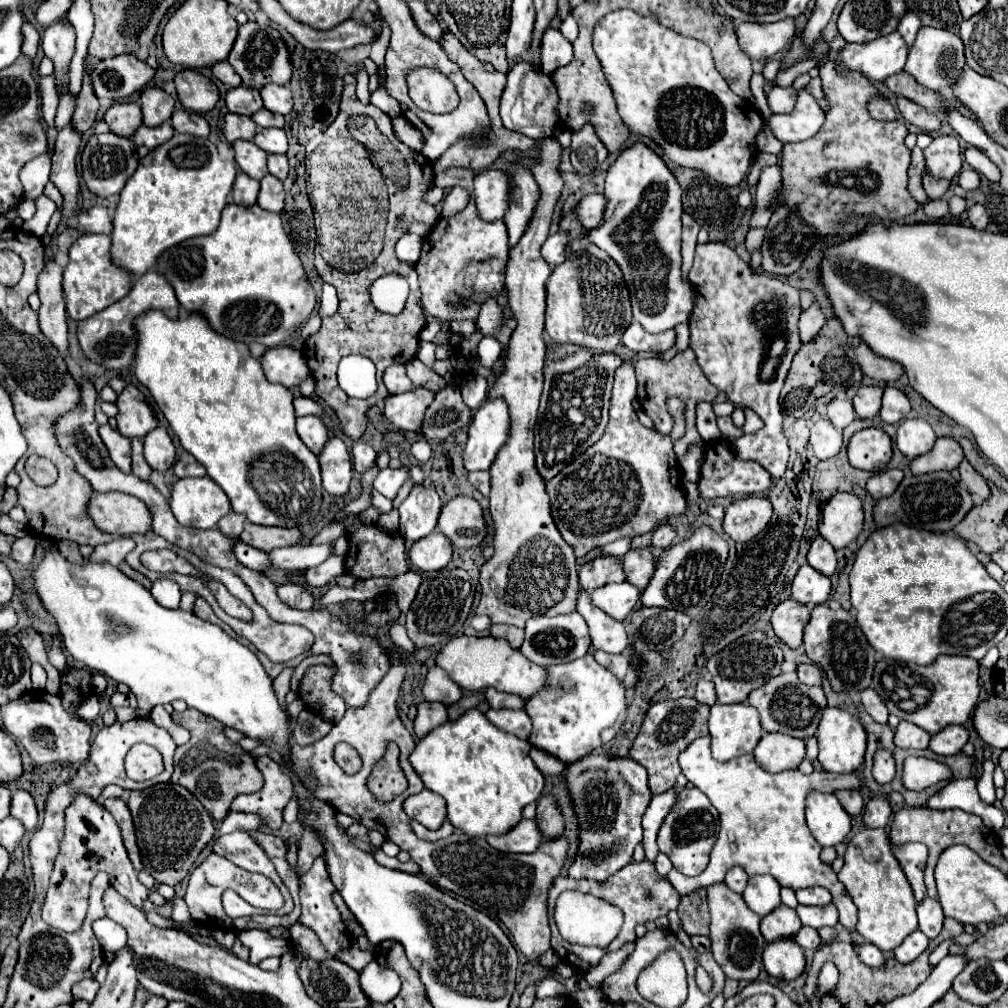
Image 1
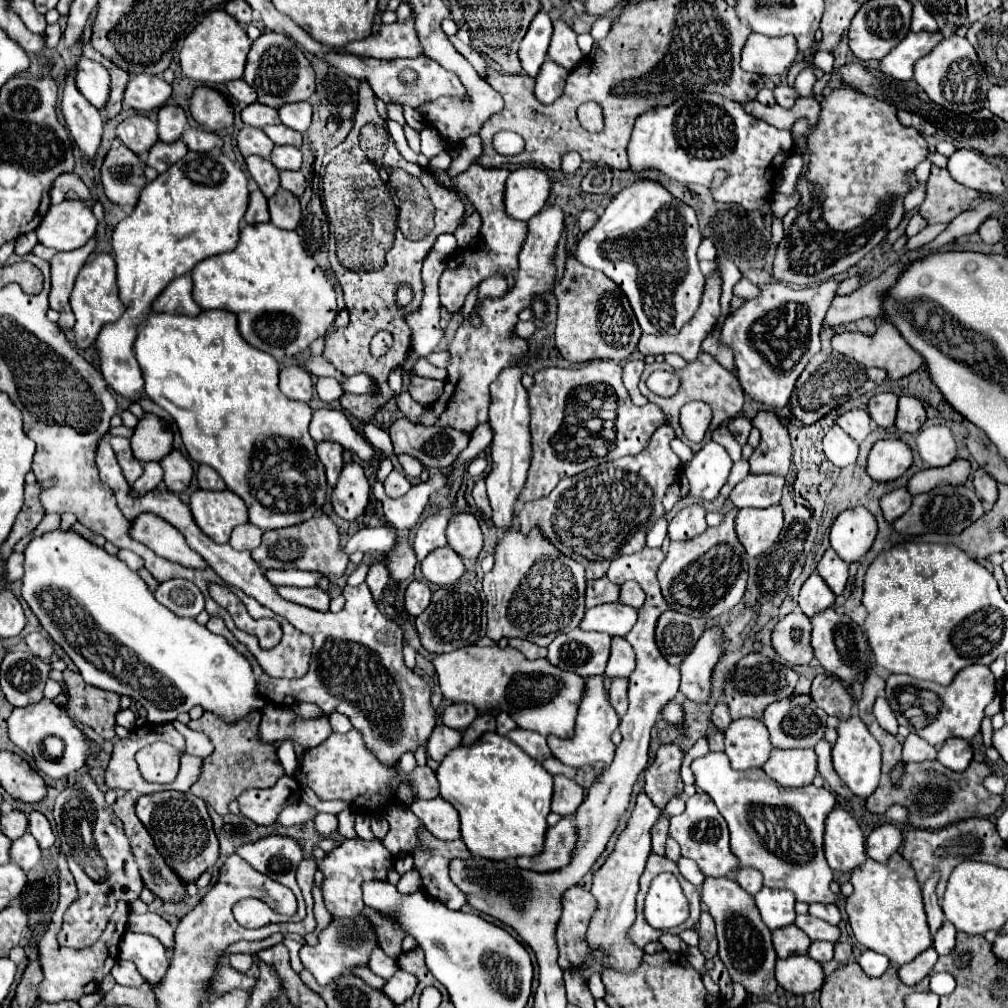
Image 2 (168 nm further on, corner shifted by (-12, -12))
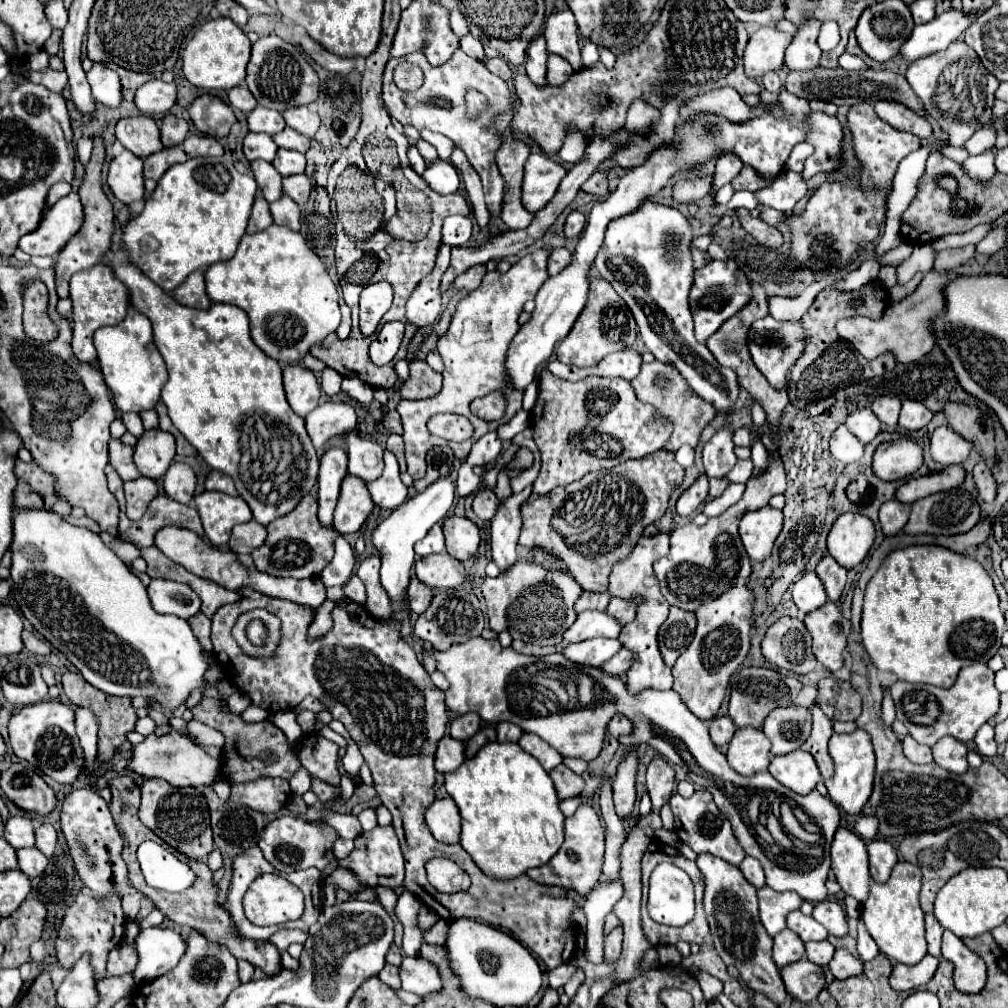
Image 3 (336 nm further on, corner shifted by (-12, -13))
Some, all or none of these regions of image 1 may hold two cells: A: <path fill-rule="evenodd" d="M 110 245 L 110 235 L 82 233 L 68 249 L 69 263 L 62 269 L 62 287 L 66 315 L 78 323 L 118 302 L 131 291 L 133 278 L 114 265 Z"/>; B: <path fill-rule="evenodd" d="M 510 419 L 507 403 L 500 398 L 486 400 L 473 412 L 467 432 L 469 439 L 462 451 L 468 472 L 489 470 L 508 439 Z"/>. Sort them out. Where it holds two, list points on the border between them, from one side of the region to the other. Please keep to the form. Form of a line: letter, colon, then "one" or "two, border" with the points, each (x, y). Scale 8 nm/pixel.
A: one
B: one

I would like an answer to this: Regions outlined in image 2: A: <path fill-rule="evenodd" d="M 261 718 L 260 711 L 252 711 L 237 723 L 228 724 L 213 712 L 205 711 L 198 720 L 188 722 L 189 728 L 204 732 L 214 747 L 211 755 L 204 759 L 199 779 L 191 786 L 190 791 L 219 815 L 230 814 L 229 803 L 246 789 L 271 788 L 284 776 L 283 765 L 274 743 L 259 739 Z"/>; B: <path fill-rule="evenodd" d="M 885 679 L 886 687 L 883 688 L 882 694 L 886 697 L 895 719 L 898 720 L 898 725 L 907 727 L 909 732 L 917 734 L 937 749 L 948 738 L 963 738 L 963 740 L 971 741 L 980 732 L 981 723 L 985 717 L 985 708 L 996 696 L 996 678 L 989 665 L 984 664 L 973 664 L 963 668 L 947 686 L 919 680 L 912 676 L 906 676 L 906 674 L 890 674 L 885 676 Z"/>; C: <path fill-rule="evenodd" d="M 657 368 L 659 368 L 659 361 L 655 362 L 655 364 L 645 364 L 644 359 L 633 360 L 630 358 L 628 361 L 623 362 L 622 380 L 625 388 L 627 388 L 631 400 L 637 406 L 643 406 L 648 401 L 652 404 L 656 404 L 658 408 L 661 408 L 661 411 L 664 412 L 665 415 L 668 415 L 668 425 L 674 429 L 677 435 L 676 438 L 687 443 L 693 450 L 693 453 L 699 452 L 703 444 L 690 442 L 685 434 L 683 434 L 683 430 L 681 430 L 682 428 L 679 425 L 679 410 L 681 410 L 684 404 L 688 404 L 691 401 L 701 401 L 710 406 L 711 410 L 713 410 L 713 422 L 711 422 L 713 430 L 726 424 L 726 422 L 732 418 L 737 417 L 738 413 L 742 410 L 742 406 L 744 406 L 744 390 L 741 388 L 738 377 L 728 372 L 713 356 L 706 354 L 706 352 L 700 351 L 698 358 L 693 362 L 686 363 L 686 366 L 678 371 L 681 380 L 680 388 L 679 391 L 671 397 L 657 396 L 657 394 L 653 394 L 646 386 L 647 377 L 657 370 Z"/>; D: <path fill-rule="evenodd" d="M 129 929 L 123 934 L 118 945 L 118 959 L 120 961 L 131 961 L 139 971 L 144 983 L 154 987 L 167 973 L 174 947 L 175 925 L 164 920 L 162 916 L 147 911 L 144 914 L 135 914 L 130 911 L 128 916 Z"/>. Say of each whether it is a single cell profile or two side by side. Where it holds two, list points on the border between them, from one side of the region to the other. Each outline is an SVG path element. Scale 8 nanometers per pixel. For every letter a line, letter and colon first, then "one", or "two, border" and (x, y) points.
A: one
B: one
C: two, border (646, 364), (642, 369), (637, 387), (648, 400)
D: two, border (129, 929), (154, 935), (169, 953)

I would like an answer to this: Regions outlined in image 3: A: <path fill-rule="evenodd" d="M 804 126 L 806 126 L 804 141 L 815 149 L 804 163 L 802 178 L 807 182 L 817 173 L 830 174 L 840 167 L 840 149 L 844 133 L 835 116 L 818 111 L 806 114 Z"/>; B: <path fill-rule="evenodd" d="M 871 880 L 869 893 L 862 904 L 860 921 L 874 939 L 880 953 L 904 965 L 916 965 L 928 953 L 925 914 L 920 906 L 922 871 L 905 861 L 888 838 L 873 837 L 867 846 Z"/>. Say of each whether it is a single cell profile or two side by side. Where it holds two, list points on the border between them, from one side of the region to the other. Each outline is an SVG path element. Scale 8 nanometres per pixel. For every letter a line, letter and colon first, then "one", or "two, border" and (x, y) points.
A: one
B: two, border (900, 857), (884, 882), (871, 880)

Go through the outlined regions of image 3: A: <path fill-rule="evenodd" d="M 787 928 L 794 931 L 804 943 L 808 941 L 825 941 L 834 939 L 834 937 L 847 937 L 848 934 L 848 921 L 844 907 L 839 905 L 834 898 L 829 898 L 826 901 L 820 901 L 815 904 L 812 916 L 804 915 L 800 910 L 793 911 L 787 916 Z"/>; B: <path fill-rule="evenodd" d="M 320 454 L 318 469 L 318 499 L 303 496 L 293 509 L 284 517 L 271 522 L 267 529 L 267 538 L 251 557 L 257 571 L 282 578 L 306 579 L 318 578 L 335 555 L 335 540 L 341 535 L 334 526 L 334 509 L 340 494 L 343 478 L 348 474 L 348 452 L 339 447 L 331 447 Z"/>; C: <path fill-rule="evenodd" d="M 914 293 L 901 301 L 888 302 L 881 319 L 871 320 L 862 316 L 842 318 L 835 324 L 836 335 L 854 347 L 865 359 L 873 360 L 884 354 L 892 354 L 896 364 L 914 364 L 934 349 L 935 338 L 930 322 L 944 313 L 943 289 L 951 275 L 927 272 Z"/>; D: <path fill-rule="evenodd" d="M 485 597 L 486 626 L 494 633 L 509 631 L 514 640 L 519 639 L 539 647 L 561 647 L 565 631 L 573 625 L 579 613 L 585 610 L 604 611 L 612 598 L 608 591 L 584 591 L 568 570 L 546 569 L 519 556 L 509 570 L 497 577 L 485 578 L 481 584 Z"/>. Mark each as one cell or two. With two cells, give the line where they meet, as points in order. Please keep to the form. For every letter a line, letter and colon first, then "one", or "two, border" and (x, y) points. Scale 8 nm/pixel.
A: two, border (812, 915), (829, 933), (831, 938)
B: two, border (318, 499), (317, 517), (325, 525), (333, 524)
C: one
D: two, border (583, 589), (574, 605), (574, 609), (578, 613)

